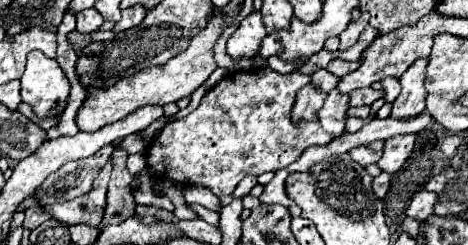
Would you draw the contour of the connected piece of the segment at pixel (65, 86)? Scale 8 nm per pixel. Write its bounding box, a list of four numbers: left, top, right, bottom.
[21,51,71,119]

